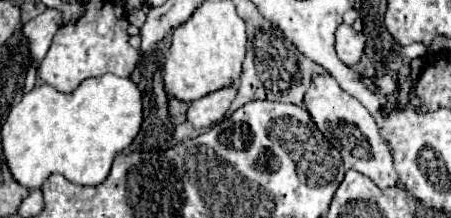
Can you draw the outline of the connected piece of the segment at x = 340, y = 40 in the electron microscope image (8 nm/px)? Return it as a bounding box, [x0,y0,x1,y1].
[336,23,366,65]

